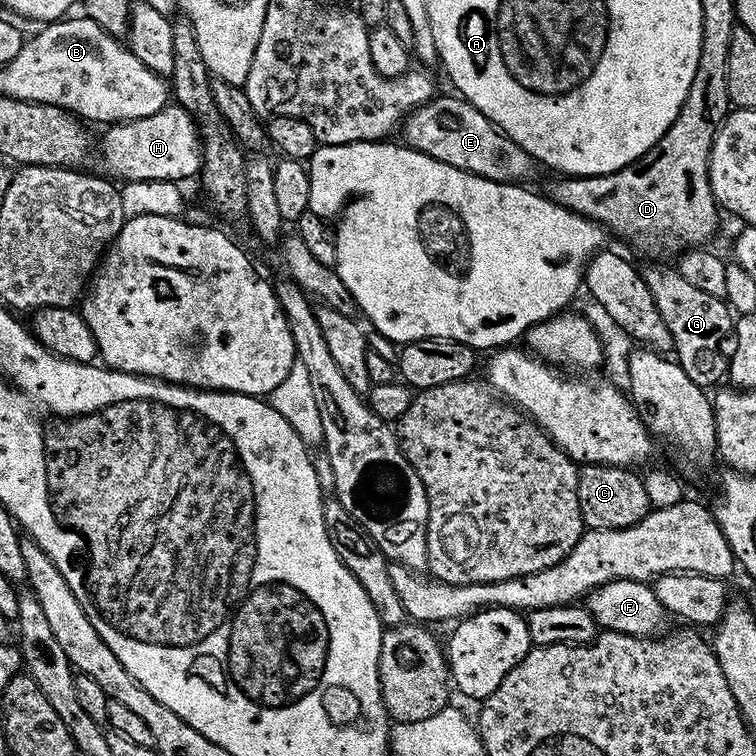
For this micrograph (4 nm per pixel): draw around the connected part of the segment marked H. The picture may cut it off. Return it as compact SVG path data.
M169 104L156 116L115 125L107 132L97 157L99 171L105 177L122 176L128 182L184 184L186 180L194 180L203 170L202 141L196 121L177 104Z

